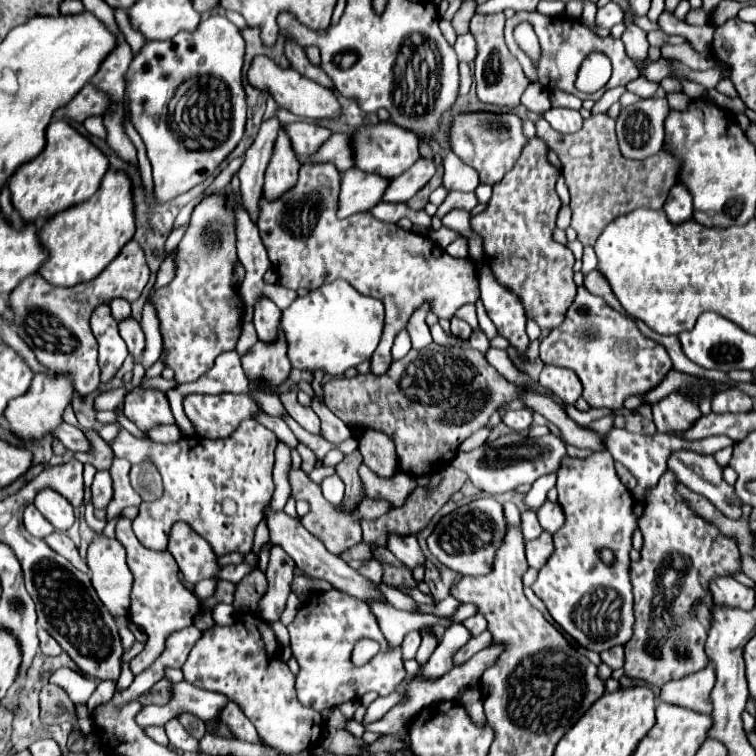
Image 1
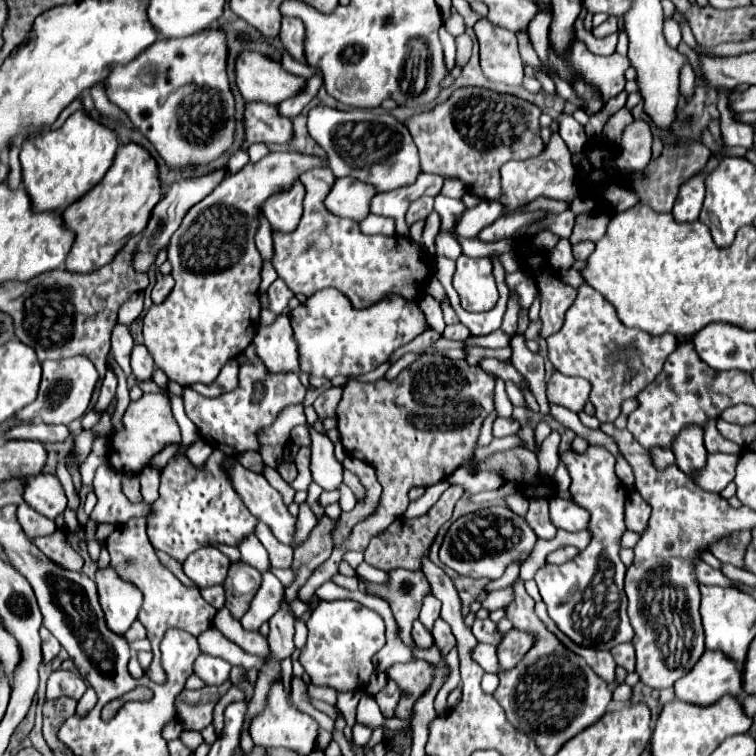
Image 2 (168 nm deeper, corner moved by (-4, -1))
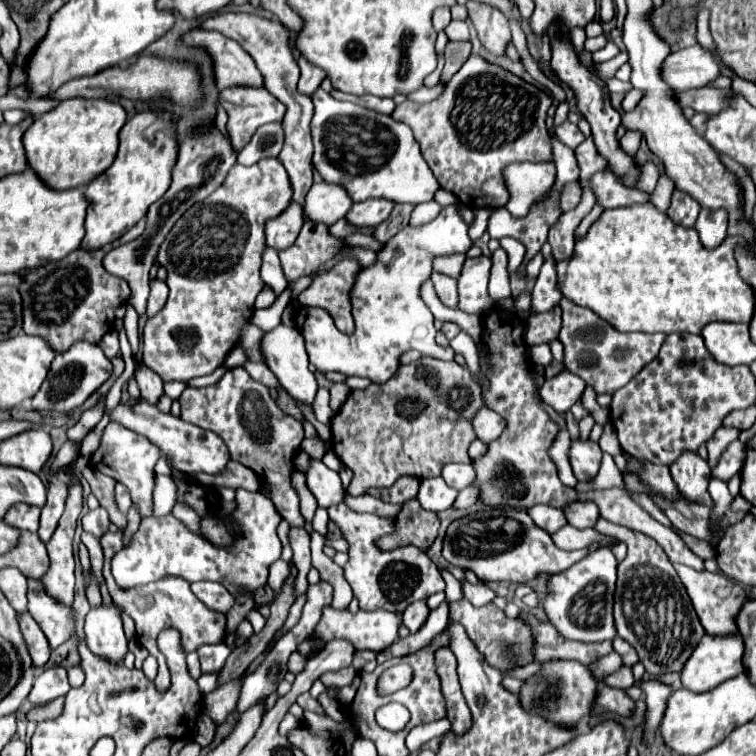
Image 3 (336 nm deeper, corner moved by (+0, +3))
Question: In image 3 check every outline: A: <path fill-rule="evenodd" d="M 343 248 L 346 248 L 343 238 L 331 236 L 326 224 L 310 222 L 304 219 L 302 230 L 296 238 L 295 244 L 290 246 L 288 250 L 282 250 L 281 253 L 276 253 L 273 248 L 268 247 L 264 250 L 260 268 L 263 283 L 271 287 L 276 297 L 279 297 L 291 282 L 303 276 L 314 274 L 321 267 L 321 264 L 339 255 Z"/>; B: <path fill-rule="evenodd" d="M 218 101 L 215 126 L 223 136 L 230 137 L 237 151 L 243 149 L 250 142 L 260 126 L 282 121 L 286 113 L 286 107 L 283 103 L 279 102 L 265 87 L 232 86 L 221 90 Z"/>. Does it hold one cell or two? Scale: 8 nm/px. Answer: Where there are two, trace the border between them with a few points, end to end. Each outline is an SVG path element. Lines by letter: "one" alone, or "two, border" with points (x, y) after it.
A: two, border (278, 253), (282, 272), (289, 283)
B: two, border (219, 102), (228, 116), (225, 128), (229, 136)

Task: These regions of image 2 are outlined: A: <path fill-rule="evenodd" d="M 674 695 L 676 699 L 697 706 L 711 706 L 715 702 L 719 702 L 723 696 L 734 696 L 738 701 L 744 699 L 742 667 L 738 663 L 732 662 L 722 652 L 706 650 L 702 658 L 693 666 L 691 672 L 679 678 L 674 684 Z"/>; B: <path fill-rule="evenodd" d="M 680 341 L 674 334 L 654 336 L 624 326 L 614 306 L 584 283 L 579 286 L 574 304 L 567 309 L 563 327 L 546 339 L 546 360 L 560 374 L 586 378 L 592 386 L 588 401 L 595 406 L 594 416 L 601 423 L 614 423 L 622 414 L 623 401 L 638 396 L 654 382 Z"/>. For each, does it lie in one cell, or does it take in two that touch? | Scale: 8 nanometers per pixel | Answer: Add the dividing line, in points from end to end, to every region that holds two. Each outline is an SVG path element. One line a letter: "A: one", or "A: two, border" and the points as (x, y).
A: one
B: one

